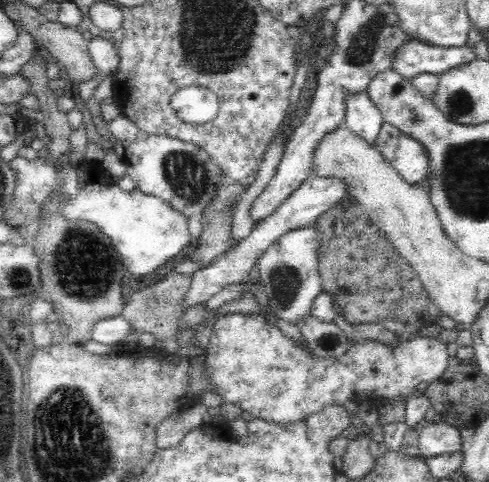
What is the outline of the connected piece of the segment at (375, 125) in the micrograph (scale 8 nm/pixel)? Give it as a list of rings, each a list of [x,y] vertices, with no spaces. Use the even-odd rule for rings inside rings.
[[[358,93],[347,102],[347,128],[377,150],[377,138],[384,124],[382,113],[368,94]]]

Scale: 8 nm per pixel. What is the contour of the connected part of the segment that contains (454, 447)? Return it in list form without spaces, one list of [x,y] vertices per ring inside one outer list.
[[[441,421],[430,423],[416,431],[419,438],[420,458],[466,454],[467,443],[462,439],[460,429],[457,427]]]

